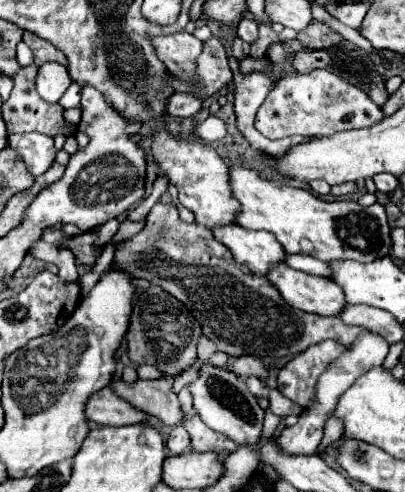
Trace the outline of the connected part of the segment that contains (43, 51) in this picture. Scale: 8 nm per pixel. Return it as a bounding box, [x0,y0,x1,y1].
[22,31,68,67]

